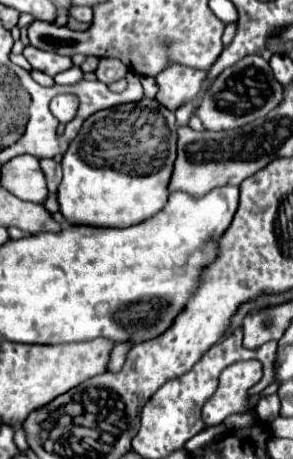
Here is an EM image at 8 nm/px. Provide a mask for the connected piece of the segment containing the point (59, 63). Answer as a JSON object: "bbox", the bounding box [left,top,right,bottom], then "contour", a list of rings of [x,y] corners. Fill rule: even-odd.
{"bbox":[23,45,71,76],"contour":[[[32,45],[25,47],[23,56],[27,58],[27,62],[33,68],[37,68],[37,70],[49,74],[49,76],[55,76],[57,72],[63,72],[63,70],[71,68],[71,58],[69,56],[59,56],[59,54],[53,54],[53,52],[43,52],[43,50],[37,50]]]}

